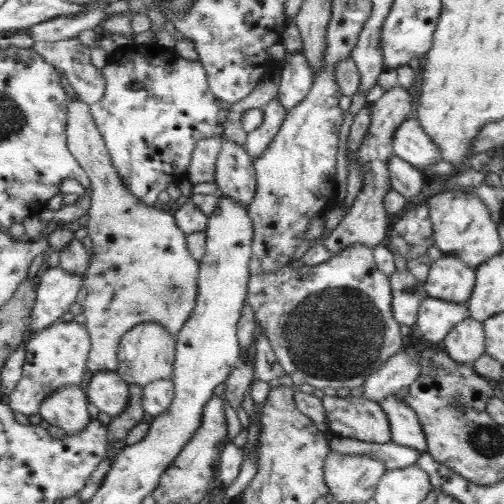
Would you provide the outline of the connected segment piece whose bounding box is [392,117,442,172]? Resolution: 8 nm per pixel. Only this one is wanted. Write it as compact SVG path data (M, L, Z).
M407 118L398 126L392 139L394 155L421 170L442 160L440 150L433 144L432 138L422 130L416 119Z

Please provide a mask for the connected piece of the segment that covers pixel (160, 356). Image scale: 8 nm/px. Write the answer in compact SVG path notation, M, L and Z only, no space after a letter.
M143 323L130 330L121 342L119 349L119 370L125 382L144 388L160 380L173 380L176 362L179 358L178 340L160 323Z

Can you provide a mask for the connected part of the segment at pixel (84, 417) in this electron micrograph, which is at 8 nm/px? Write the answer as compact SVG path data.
M69 385L53 393L45 401L40 414L51 425L65 430L67 436L73 436L92 424L90 403L85 386Z

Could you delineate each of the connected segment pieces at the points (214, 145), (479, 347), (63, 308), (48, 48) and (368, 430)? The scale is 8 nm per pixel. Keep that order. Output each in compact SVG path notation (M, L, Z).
M220 137L203 138L196 145L188 179L192 184L214 182L215 164L220 154Z
M471 317L456 324L444 338L444 351L455 362L472 364L485 354L483 324Z
M61 266L41 272L39 294L35 312L31 316L30 336L63 321L64 316L79 302L85 277L72 274Z
M78 38L35 42L32 48L65 72L68 82L82 101L93 105L107 96L104 70L94 66L92 47Z
M332 392L321 399L329 431L338 437L384 444L391 441L390 421L382 406L366 398L340 398Z

